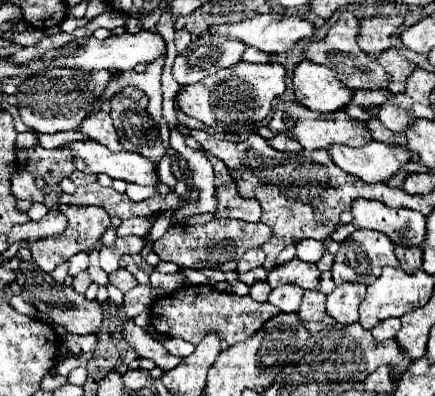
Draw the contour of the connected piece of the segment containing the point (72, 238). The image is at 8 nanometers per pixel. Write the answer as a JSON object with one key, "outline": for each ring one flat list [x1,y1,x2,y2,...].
{"outline":[[60,205,58,207,66,217,68,217,68,227,62,235,58,237,50,237,50,239,40,239,30,243,30,253,34,263,38,263,38,267,46,273,54,271,54,267,58,267,60,263,68,261,74,253,80,251,92,251,96,241,104,235,104,231,110,227,110,215,106,213,104,207,96,207,96,205]]}

